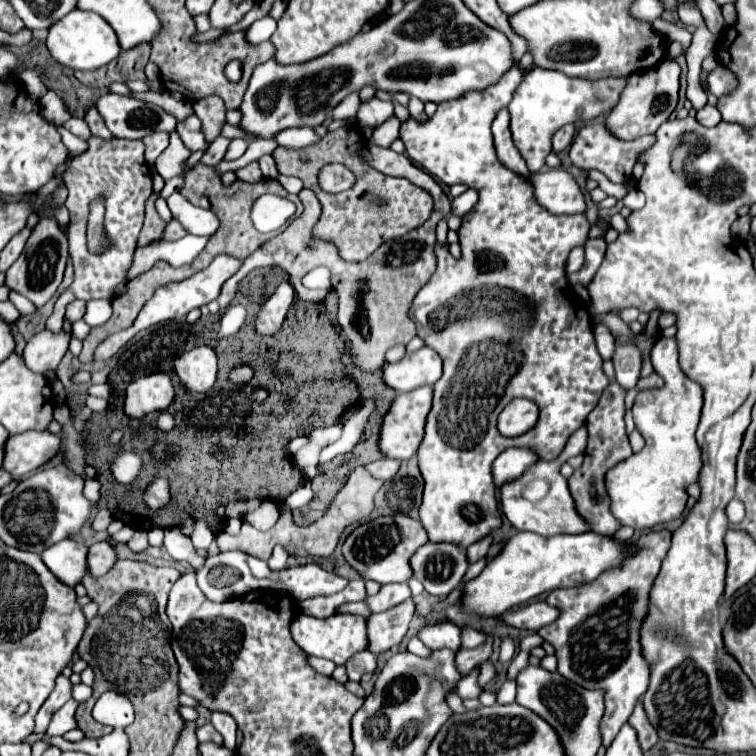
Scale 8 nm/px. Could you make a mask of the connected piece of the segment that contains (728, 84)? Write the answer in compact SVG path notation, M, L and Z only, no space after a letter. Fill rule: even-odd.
M722 65L716 67L710 75L708 75L708 89L716 95L722 97L722 93L730 93L736 87L736 79L732 77L732 73L728 73L728 69L724 69Z

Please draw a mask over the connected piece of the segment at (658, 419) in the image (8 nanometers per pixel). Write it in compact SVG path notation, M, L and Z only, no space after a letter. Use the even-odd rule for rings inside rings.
M674 337L658 339L652 349L654 371L666 381L662 389L638 393L632 413L636 429L642 433L646 445L640 453L622 461L608 471L606 489L612 499L612 513L622 525L634 529L650 529L660 523L682 517L688 493L686 489L698 481L702 469L702 451L696 447L696 427L702 409L702 389L694 381L688 381L676 365L676 341Z

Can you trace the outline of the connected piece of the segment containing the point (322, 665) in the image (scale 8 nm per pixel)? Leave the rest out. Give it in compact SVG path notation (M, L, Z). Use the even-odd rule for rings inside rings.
M308 655L306 659L308 659L308 665L310 665L316 673L322 673L322 675L332 675L332 671L334 671L334 667L336 667L332 661L316 659L316 657L312 657L312 655Z

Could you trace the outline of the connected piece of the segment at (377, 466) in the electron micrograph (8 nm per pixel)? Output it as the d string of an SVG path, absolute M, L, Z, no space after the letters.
M384 457L384 459L378 459L378 461L370 463L368 469L370 469L370 473L372 473L374 477L380 477L380 479L388 481L388 479L392 479L392 477L398 473L400 461L398 461L398 459L388 459L388 457Z

